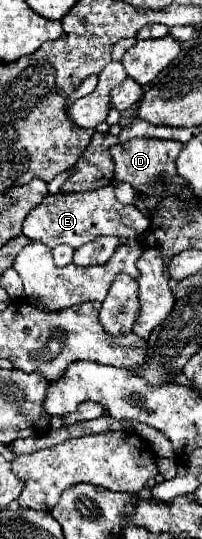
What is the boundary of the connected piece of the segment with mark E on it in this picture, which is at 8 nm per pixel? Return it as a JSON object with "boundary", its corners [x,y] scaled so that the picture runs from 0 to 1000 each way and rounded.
{"boundary":[[[535,341],[465,356],[406,360],[257,360],[198,382],[178,382],[149,401],[119,408],[119,438],[149,445],[218,449],[238,460],[287,453],[356,453],[386,460],[475,438],[604,438],[604,442],[683,442],[733,427],[743,404],[713,401],[673,382],[594,378],[564,364],[564,345]]]}

